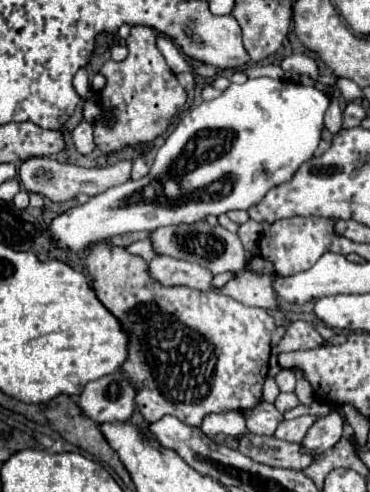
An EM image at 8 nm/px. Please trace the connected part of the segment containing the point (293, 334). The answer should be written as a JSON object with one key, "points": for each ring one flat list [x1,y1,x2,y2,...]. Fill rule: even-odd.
{"points":[[296,321,287,327,282,340,273,348,273,354,279,356,283,352,295,352,295,350,311,350,325,344,325,340,317,334,313,324]]}

